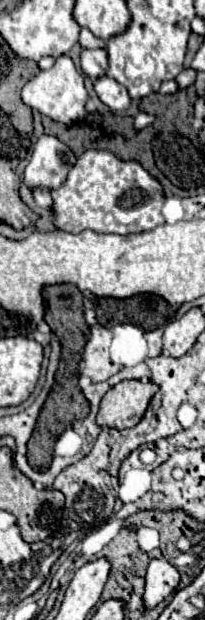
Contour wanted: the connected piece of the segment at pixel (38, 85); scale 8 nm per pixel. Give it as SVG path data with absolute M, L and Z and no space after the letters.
M60 56L56 58L56 64L50 70L42 70L32 80L26 82L26 86L22 88L22 100L32 110L38 110L40 114L56 122L74 124L86 116L84 104L88 100L88 92L84 88L84 78L74 68L74 62L68 56Z

